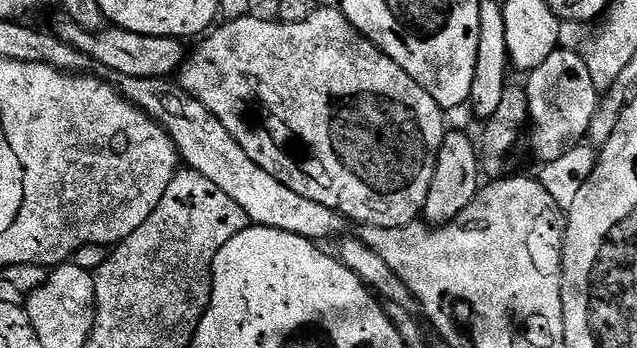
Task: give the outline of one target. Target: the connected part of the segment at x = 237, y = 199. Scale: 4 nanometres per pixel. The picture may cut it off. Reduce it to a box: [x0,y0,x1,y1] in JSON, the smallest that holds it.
[116,77,344,243]

